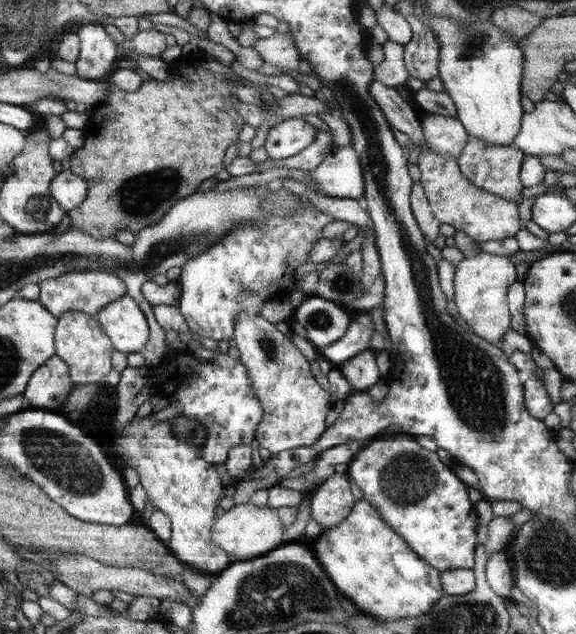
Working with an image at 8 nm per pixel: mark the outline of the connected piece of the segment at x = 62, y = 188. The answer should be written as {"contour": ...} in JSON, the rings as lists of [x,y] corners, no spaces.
{"contour":[[[61,171],[55,174],[50,193],[64,210],[71,211],[83,203],[89,191],[89,182],[79,174]]]}

